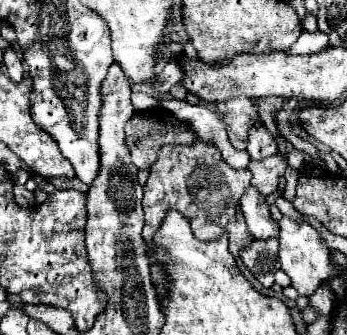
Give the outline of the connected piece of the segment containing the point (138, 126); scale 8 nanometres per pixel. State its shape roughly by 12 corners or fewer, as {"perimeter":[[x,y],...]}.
{"perimeter":[[157,108],[135,112],[125,126],[139,170],[149,168],[165,144],[193,144],[181,120]]}

